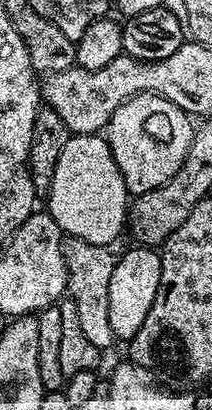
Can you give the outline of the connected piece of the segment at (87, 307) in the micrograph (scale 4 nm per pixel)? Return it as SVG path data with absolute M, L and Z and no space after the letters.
M66 236L62 242L62 249L64 250L64 266L66 267L66 291L68 298L76 306L76 315L80 317L80 326L84 329L88 342L92 342L92 346L96 346L99 350L106 350L116 344L112 325L108 323L108 285L112 282L115 253L110 253L111 249L107 245L93 244L75 236Z

